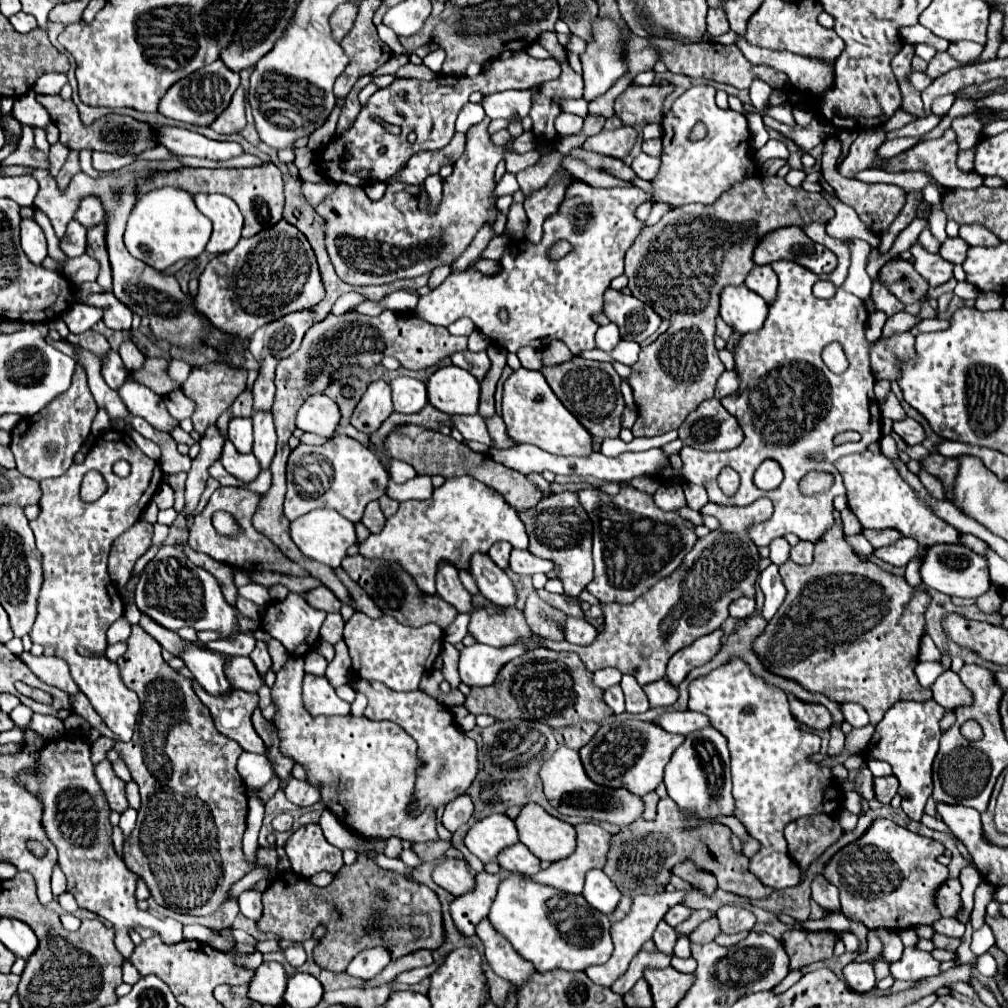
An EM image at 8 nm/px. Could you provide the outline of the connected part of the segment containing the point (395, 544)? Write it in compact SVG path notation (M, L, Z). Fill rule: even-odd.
M453 476L435 488L429 500L401 502L399 512L387 518L383 532L361 542L361 554L367 558L385 558L399 562L425 594L435 594L435 572L439 560L449 560L457 568L469 568L473 552L487 552L495 542L507 540L513 548L527 550L529 536L503 496L473 476Z

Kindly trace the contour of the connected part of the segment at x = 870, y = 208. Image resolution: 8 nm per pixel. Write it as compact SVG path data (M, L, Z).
M821 164L822 173L825 180L835 190L836 196L845 204L854 208L860 219L865 223L865 226L875 232L877 236L883 236L893 220L901 214L905 202L907 202L907 192L901 186L895 184L873 183L868 184L857 179L848 179L843 177L838 170L829 170L823 172L823 164Z

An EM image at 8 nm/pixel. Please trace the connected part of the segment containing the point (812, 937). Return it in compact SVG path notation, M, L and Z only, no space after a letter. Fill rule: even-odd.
M789 930L783 936L783 946L791 958L791 970L829 958L835 942L837 936L833 930Z

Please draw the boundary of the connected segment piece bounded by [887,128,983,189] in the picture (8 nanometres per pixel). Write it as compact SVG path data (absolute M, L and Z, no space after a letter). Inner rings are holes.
M949 128L941 138L927 140L911 150L889 160L889 172L901 170L927 170L937 180L946 180L948 188L973 189L983 184L983 178L977 172L961 172L955 164L957 158L957 136Z

